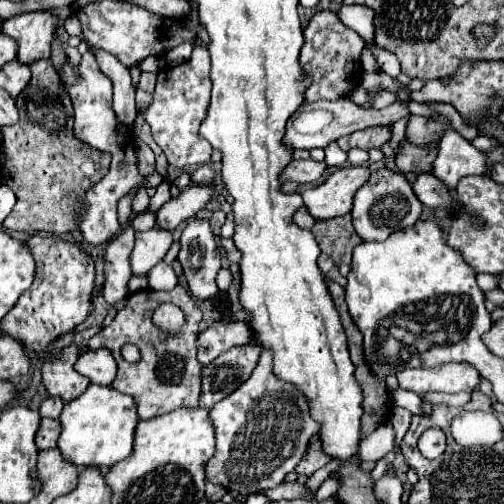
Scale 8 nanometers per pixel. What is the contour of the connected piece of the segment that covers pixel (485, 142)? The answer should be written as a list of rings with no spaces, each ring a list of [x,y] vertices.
[[[475,136],[473,140],[471,140],[471,144],[477,148],[477,150],[481,150],[481,152],[487,152],[487,150],[491,150],[491,148],[497,148],[497,142],[493,140],[493,138],[487,138],[487,136]]]

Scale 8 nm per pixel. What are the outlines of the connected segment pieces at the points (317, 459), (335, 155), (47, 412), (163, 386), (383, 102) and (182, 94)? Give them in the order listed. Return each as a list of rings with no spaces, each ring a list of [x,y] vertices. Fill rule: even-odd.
[[[315,434],[313,440],[309,442],[309,448],[301,460],[301,464],[297,466],[297,474],[313,474],[315,470],[319,470],[321,466],[325,466],[331,458],[323,452],[321,448],[321,436]]]
[[[331,142],[327,148],[325,148],[325,164],[331,166],[331,168],[339,168],[347,162],[347,154],[337,146],[337,142]]]
[[[47,398],[47,400],[43,400],[43,404],[39,408],[39,414],[47,416],[47,418],[59,418],[61,410],[63,410],[63,400],[61,398]]]
[[[177,284],[177,288],[173,288],[171,292],[141,290],[141,292],[129,294],[127,306],[115,314],[113,322],[107,328],[101,328],[101,332],[89,340],[87,348],[105,346],[113,352],[119,372],[111,386],[123,394],[135,396],[139,418],[147,420],[153,416],[167,414],[179,406],[197,406],[197,400],[201,396],[201,362],[197,360],[197,346],[195,346],[199,324],[201,324],[201,308],[195,304],[193,296],[183,284]],[[163,302],[177,304],[187,314],[185,328],[179,334],[169,338],[149,328],[149,318],[153,310]],[[125,344],[135,344],[139,348],[141,358],[137,364],[131,364],[121,356],[121,348]]]
[[[381,90],[381,92],[377,92],[375,96],[371,96],[371,108],[375,108],[375,110],[387,108],[387,106],[391,106],[393,102],[397,102],[397,96],[395,96],[393,92],[387,92],[387,90]]]
[[[200,43],[194,44],[191,57],[185,64],[165,66],[159,70],[151,104],[137,110],[137,114],[143,116],[151,126],[151,134],[165,152],[169,164],[177,168],[193,168],[191,165],[207,164],[211,156],[209,142],[197,136],[197,128],[207,116],[210,102],[210,68],[211,60],[207,47]]]

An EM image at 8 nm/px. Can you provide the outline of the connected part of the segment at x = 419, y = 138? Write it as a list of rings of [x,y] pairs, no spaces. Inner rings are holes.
[[[411,116],[409,124],[407,124],[407,132],[405,136],[415,142],[415,144],[427,144],[429,140],[435,142],[435,138],[441,138],[443,136],[443,128],[429,120],[429,118],[423,118],[423,116]]]

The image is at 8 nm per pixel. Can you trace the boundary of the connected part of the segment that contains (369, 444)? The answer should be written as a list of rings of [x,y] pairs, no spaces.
[[[385,422],[371,436],[361,440],[361,444],[359,444],[359,462],[367,462],[367,460],[377,462],[387,452],[391,452],[393,448],[395,448],[395,430],[389,422]]]

